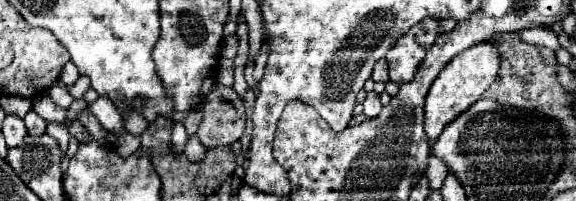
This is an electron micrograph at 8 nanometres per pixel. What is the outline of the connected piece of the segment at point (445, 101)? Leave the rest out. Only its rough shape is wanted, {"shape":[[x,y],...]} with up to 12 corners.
{"shape":[[497,44],[457,54],[425,100],[429,142],[495,82]]}

